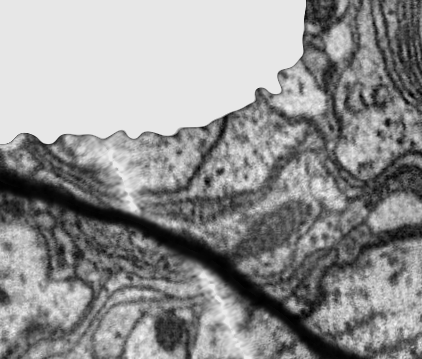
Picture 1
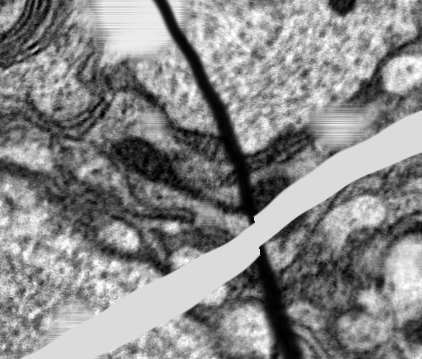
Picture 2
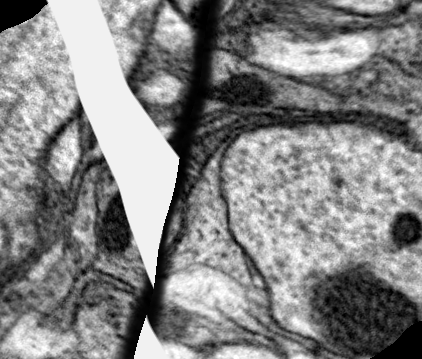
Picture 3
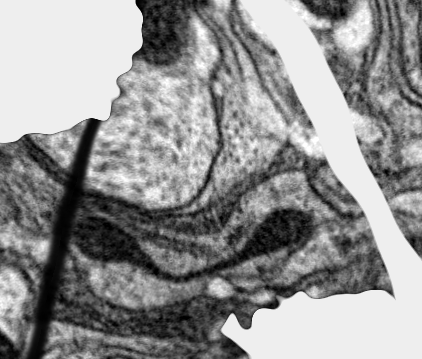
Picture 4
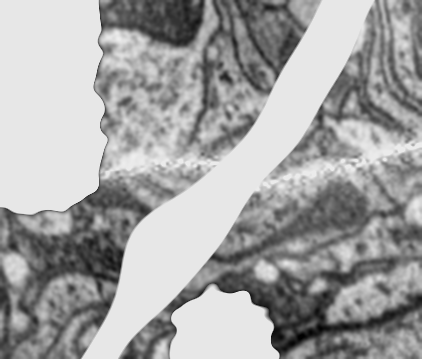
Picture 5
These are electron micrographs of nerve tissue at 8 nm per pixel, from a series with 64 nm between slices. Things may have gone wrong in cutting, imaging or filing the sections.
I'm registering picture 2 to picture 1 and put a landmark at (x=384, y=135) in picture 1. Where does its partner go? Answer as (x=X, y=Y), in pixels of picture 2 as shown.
(x=50, y=82)

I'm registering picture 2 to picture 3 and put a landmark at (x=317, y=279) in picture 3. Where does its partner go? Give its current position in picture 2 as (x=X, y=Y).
(x=239, y=8)

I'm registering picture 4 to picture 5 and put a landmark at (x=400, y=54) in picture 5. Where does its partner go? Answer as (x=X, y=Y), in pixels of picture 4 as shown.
(x=407, y=47)

